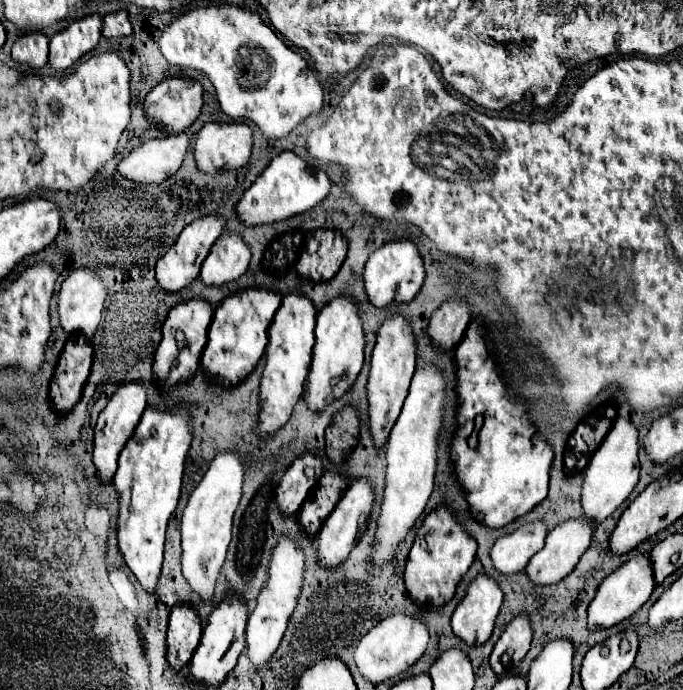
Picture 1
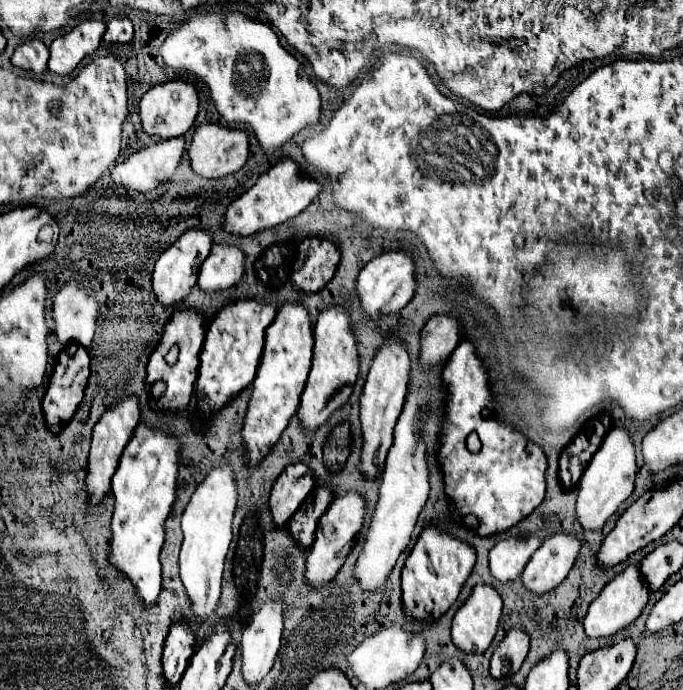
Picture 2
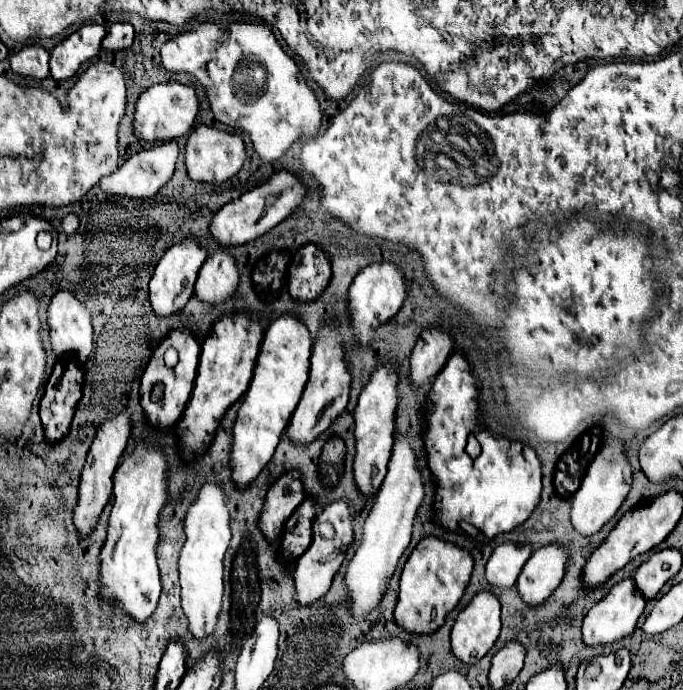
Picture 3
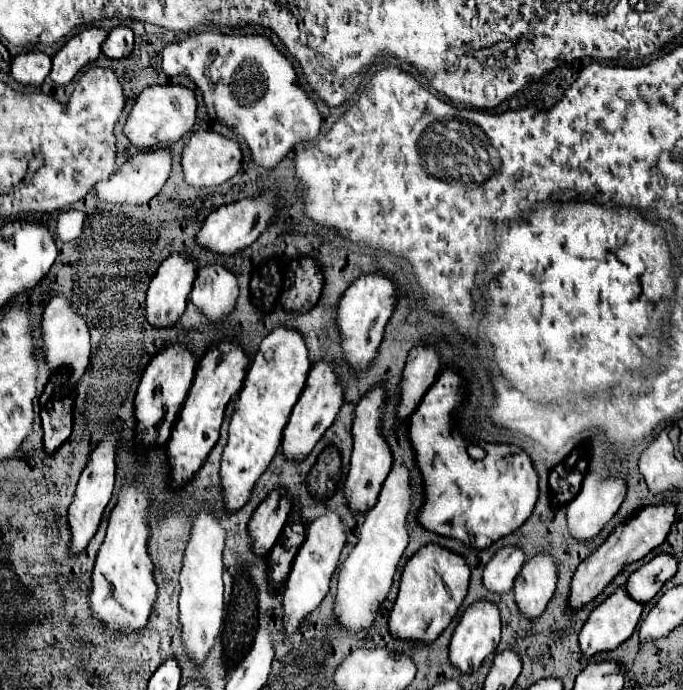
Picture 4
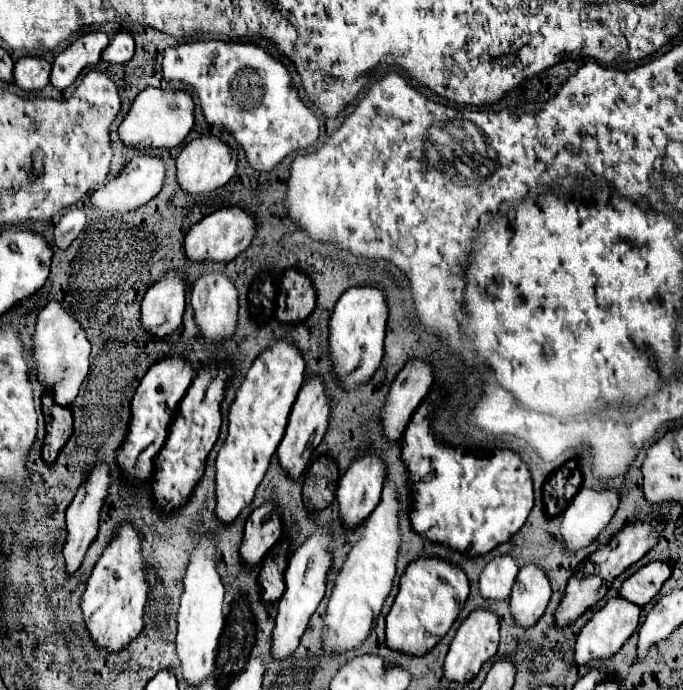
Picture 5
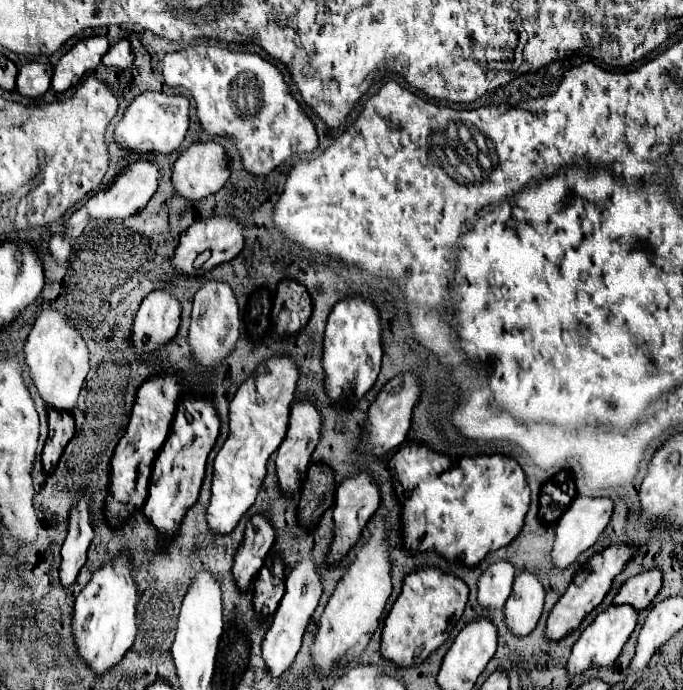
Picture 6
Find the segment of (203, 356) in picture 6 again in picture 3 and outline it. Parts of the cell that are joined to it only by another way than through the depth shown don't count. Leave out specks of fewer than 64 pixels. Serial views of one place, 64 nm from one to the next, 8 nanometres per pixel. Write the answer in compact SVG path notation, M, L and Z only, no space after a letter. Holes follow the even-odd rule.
M224 250L214 252L200 268L198 280L194 284L194 296L218 304L234 294L238 286L238 262Z

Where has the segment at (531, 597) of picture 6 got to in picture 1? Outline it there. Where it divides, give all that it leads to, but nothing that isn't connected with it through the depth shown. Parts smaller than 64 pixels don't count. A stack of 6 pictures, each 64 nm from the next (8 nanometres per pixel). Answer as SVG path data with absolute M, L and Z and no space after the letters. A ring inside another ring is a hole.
M582 516L582 518L570 518L562 524L558 524L554 530L550 530L548 536L546 536L546 546L540 552L536 552L536 556L532 556L532 560L526 566L528 578L536 584L556 584L556 582L560 582L566 574L570 574L574 570L580 556L590 546L592 536L594 536L594 528L596 528L594 520Z

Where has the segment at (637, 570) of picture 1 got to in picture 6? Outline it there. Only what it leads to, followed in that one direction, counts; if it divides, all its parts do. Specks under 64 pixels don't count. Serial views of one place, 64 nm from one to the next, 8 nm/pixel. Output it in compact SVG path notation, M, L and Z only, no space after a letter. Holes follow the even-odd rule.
M610 604L604 612L600 612L594 618L594 622L576 640L570 660L568 660L568 674L578 674L578 672L586 670L588 666L612 666L614 660L618 658L622 646L634 632L636 620L638 620L638 612L630 604L620 604L620 606Z

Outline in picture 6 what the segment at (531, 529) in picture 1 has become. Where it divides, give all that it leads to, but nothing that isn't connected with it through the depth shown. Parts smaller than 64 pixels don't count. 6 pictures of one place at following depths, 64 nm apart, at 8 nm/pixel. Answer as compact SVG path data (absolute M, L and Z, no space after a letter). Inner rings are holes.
M506 562L490 564L478 580L478 602L486 608L502 608L512 592L516 568Z

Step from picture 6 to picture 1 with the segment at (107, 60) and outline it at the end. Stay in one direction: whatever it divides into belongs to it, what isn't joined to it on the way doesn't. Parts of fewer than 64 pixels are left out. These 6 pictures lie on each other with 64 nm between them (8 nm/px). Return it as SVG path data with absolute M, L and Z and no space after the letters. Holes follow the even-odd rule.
M118 10L102 18L102 36L122 38L122 36L130 36L130 32L132 32L132 26L130 26L126 10Z

